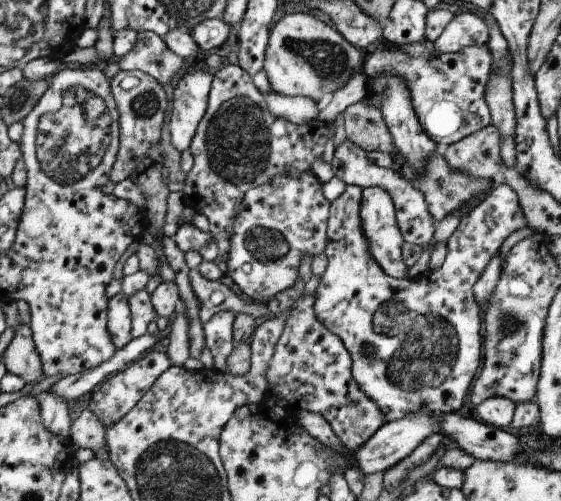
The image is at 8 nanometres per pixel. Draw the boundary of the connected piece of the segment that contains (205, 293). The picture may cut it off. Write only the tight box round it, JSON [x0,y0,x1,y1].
[188,269,276,324]

